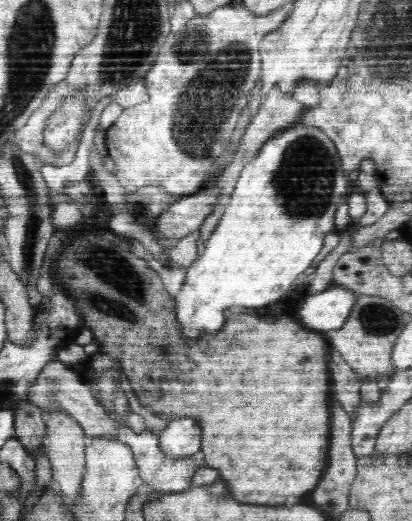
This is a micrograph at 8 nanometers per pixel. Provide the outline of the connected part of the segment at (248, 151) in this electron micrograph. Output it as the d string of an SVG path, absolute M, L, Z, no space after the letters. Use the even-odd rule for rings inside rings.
M272 91L268 95L268 99L263 99L263 105L255 105L255 110L252 114L251 122L247 125L244 136L239 143L239 150L234 155L232 162L221 171L219 176L215 179L215 187L220 190L218 195L218 203L212 210L212 213L208 214L208 217L202 222L202 225L197 229L202 243L207 243L208 237L212 235L213 229L217 225L217 221L220 220L222 212L226 205L229 203L229 196L232 195L232 190L240 177L244 167L250 163L252 159L256 158L256 155L260 153L262 147L270 141L274 136L286 131L289 127L295 126L299 123L301 115L305 112L304 105L296 99L282 99L282 93L280 91ZM258 107L258 109L256 109Z

